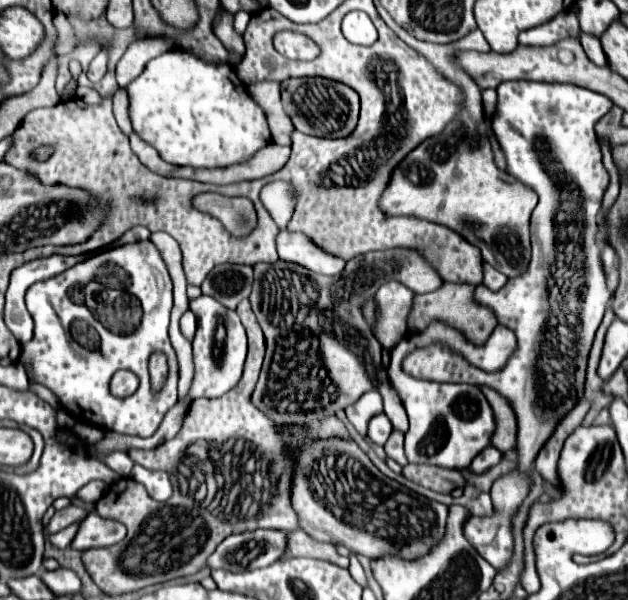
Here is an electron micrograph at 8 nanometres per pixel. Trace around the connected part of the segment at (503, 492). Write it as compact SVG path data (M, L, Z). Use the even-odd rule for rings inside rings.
M510 80L502 82L498 88L498 104L492 116L492 130L506 154L508 172L532 186L540 196L538 206L534 208L530 232L532 232L532 262L528 270L508 280L508 284L492 292L484 284L476 286L474 302L486 306L494 312L498 324L508 326L516 334L516 350L504 364L504 368L496 372L484 372L476 366L470 366L458 358L458 354L450 354L450 350L442 346L428 346L416 350L406 358L404 370L414 374L416 378L437 382L460 382L468 384L486 384L506 396L516 412L518 418L518 472L502 476L492 486L492 500L494 500L494 516L492 518L478 518L470 516L464 524L464 538L472 544L472 548L488 560L496 570L506 568L506 562L512 554L512 516L520 502L526 498L530 488L528 470L534 466L534 458L542 444L550 438L556 424L576 406L576 402L584 396L584 372L588 352L594 340L594 334L602 322L606 304L610 302L612 294L606 288L606 276L600 262L600 246L596 244L598 232L598 214L602 208L602 196L608 188L608 172L602 164L600 146L596 140L594 124L612 108L610 98L592 92L582 86L574 84L548 84L548 82L530 82L530 80Z

